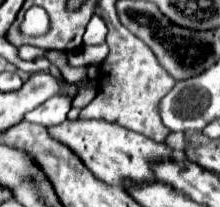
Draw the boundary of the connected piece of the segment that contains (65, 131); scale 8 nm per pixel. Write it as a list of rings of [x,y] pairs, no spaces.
[[[65,120],[59,126],[47,126],[49,136],[53,136],[55,140],[59,140],[61,144],[65,144],[67,148],[71,148],[85,164],[87,168],[93,172],[93,176],[97,176],[99,180],[107,182],[107,184],[115,184],[119,186],[121,180],[131,178],[137,182],[151,182],[155,180],[151,164],[155,160],[163,160],[163,158],[171,158],[171,160],[185,160],[185,154],[181,150],[171,150],[165,144],[157,144],[137,132],[125,130],[117,124],[109,124],[105,120]]]

